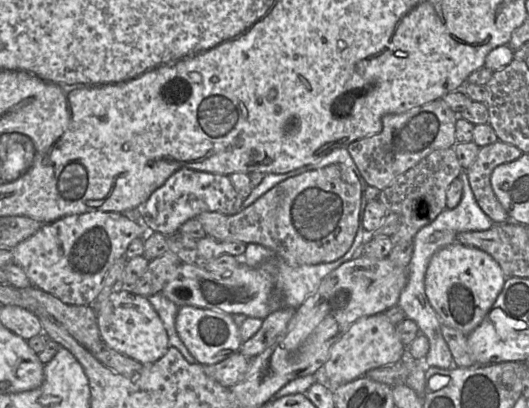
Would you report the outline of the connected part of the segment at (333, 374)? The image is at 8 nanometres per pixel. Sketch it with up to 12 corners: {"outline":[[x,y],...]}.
{"outline":[[384,313],[354,322],[319,368],[331,389],[399,361]]}

